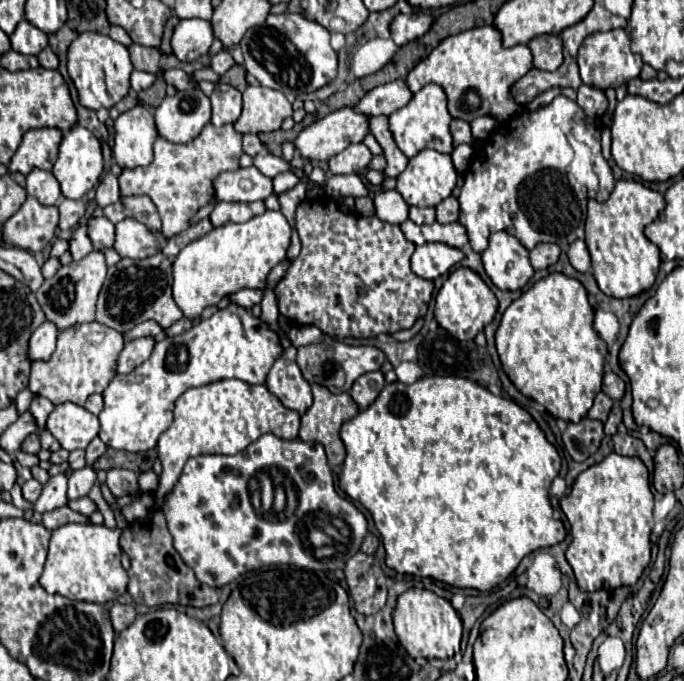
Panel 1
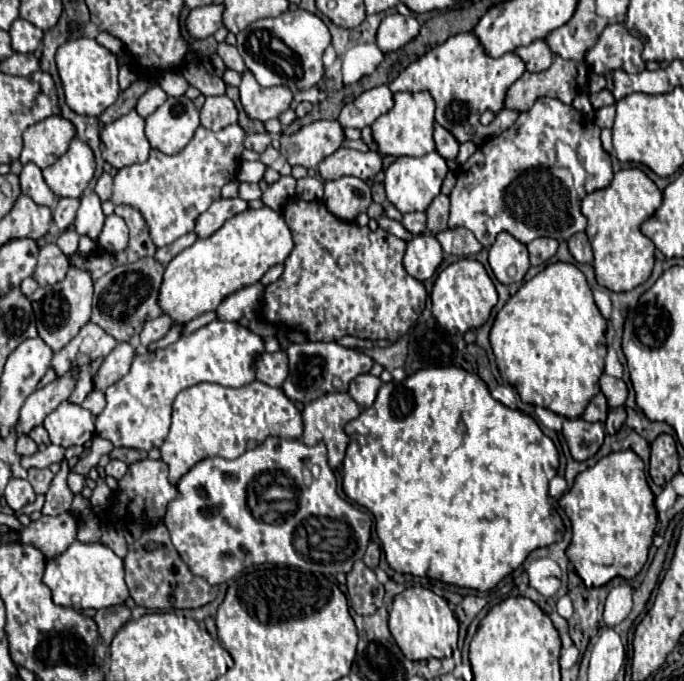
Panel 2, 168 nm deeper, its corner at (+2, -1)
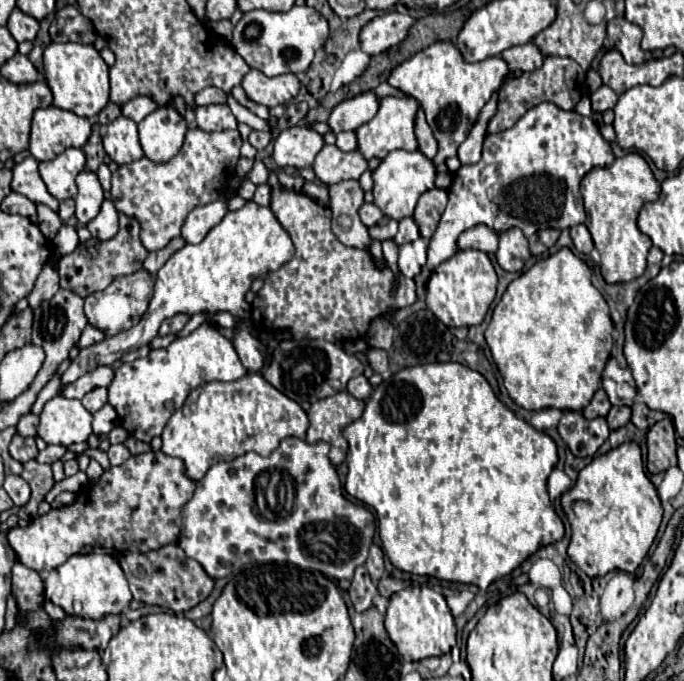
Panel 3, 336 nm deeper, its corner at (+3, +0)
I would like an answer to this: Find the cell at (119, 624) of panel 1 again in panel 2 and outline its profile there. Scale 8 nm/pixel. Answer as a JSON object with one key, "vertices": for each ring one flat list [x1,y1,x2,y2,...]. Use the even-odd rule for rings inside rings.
{"vertices":[[116,605,116,607,106,607,98,609,94,621,98,623,98,631,104,637,106,643,112,641,116,631,130,619,130,609,126,605]]}

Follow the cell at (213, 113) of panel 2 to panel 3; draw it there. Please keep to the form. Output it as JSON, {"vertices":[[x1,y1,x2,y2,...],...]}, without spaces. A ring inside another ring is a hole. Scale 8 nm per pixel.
{"vertices":[[211,104,211,106,199,106,195,110,197,126,205,132,223,132,237,128,237,120,231,114,229,106,223,104]]}

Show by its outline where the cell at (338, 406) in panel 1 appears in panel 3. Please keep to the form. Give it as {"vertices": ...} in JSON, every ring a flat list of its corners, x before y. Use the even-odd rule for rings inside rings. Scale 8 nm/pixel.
{"vertices":[[337,392,329,398,317,400,311,404,307,442,329,442,331,452,329,458,335,466,339,466,347,456,347,440,343,438,343,428,357,420,363,414,365,402,353,398,349,392]]}

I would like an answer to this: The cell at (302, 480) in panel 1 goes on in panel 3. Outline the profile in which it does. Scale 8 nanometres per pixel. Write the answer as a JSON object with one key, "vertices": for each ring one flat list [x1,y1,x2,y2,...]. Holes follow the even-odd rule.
{"vertices":[[285,438,271,456,263,458,263,456,259,456,255,452,247,452,247,454,243,454,243,456,231,460,231,462,217,462,217,464,213,464,209,468,209,472,205,474,205,478,197,482,197,490,195,490,193,498,183,506,183,532,181,532,181,538,179,538,179,546,185,550,185,554,189,554,189,558,197,560,205,568,205,572,211,578,215,578,215,580,223,578,223,576,227,576,233,571,239,571,250,563,265,564,269,562,295,564,295,566,305,568,305,570,323,572,325,576,335,578,335,580,343,580,343,578,351,580,353,578,353,570,367,560,369,546,371,546,373,536,375,536,375,516,371,514,369,508,353,504,351,500,347,500,343,496,341,480,339,480,337,470,331,464,327,454,329,454,329,444,327,442,307,444,305,440,299,440,299,438]]}

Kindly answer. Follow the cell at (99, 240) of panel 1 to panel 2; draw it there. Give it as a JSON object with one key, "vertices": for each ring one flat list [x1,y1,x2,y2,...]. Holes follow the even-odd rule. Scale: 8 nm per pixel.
{"vertices":[[96,193,80,197,80,209,74,221,78,235,88,235,92,241,98,241,104,227,104,213]]}

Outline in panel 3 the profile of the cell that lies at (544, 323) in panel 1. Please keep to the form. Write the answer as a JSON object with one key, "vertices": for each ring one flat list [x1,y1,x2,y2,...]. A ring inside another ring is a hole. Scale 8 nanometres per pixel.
{"vertices":[[561,248,549,258,535,262,507,286,493,310,485,340,503,376,503,384,517,406,525,410,583,410,601,384,601,372,613,348,611,332,611,310,591,282,591,268,569,248]]}

